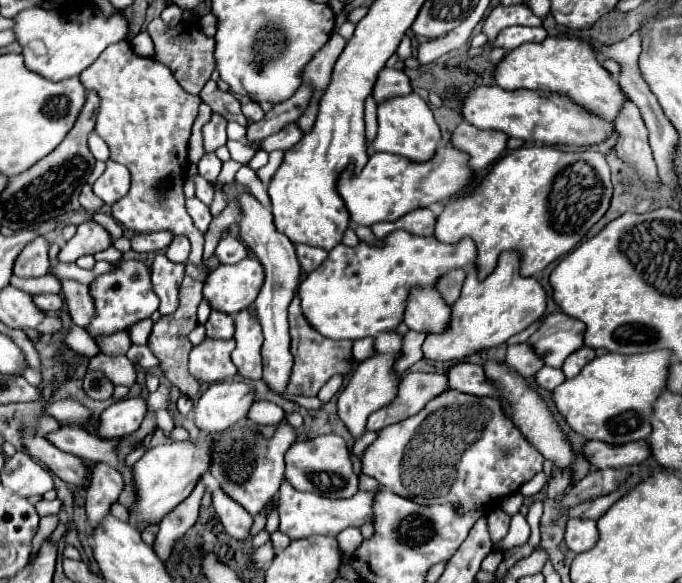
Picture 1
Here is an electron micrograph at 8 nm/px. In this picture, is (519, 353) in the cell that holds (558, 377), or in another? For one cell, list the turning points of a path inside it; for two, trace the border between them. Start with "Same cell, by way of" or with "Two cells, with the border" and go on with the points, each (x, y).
Two cells, with the border (535, 377), (535, 375), (545, 365)

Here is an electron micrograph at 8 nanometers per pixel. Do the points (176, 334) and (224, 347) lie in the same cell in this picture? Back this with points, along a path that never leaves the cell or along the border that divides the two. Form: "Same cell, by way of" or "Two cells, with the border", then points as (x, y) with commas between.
Two cells, with the border (193, 346), (192, 351), (189, 353), (189, 371), (190, 374), (194, 376), (194, 378), (197, 378), (197, 381), (199, 381), (201, 384)

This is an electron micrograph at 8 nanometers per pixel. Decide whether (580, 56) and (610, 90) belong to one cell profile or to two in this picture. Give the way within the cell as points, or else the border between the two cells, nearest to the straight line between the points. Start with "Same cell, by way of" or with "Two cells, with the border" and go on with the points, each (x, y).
Same cell, by way of (594, 71)

